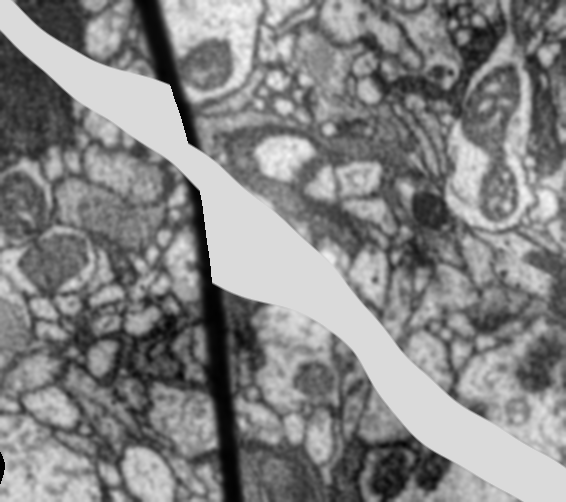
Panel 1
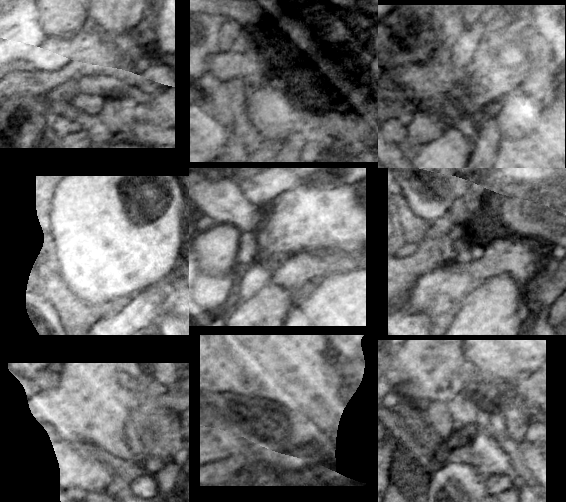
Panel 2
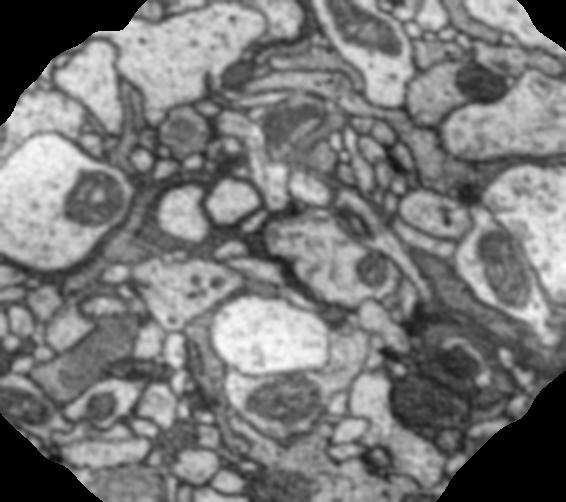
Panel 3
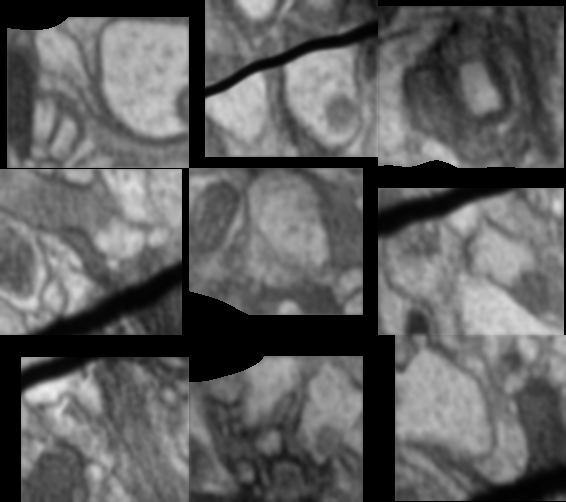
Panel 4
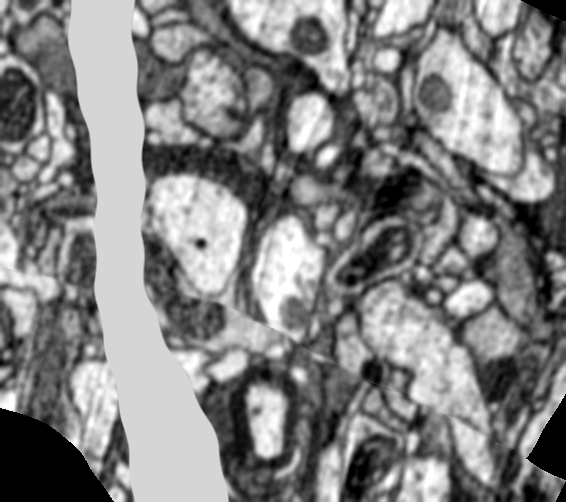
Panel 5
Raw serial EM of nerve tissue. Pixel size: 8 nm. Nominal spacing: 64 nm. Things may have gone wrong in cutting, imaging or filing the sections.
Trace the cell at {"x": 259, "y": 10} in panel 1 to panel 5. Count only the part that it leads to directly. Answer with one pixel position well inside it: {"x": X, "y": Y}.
{"x": 360, "y": 5}

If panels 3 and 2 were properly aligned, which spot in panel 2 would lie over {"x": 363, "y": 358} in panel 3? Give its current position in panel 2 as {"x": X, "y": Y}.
{"x": 244, "y": 102}

